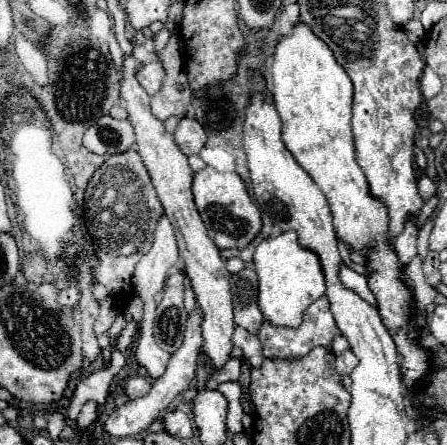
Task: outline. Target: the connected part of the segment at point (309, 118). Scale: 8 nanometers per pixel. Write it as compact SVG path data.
M298 22L292 26L288 36L282 36L276 44L276 54L272 60L272 86L276 110L282 118L282 140L292 152L296 162L308 172L308 176L324 192L338 238L342 238L352 250L372 250L368 252L370 268L370 288L378 296L378 310L382 322L390 330L398 352L404 356L400 372L406 386L414 386L430 370L430 354L418 346L418 332L410 326L410 316L402 312L406 300L412 292L400 280L402 268L394 260L394 250L386 240L388 212L382 202L370 196L368 182L354 158L354 138L350 130L352 118L352 80L346 70L336 62L334 52L324 40L320 40L308 24Z

